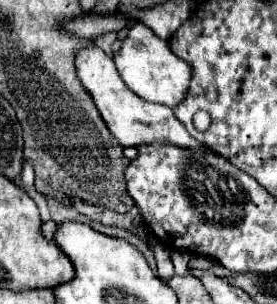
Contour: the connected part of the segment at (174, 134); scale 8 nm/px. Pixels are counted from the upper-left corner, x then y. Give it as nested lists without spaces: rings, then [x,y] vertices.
[[[98,47],[80,49],[78,55],[76,55],[76,69],[78,69],[78,77],[84,85],[84,89],[88,89],[88,93],[92,95],[102,119],[106,121],[110,133],[118,139],[120,145],[140,147],[140,145],[148,145],[148,143],[158,141],[158,143],[172,143],[180,149],[212,153],[212,149],[208,149],[206,145],[196,141],[192,135],[188,135],[188,131],[176,119],[172,109],[158,105],[158,103],[148,103],[148,101],[140,99],[136,93],[132,93],[124,85],[122,77],[118,75],[118,69],[116,69],[112,57],[108,57],[102,49],[98,49]]]

